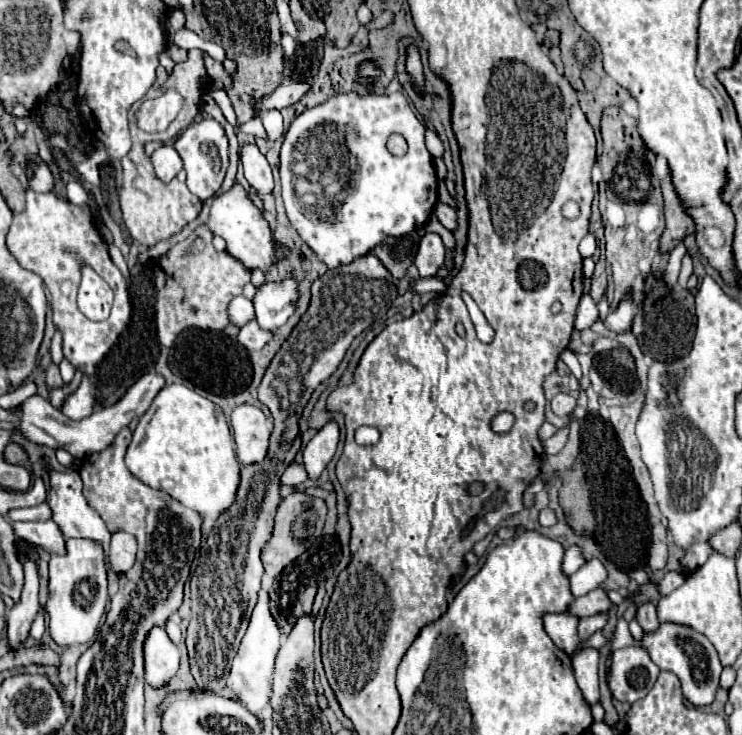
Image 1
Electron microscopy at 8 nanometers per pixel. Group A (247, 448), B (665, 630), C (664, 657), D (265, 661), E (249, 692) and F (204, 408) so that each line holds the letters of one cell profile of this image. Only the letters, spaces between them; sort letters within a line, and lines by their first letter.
A
B C
D E
F

